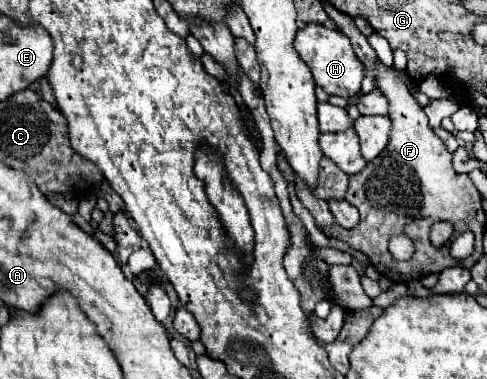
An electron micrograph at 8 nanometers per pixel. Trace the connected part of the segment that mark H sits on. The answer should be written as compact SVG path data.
M310 23L296 33L294 49L300 55L300 59L310 67L316 85L320 85L328 95L340 95L340 97L358 95L360 83L364 79L364 65L354 55L352 45L344 33L340 33L338 29L328 29L324 25Z

